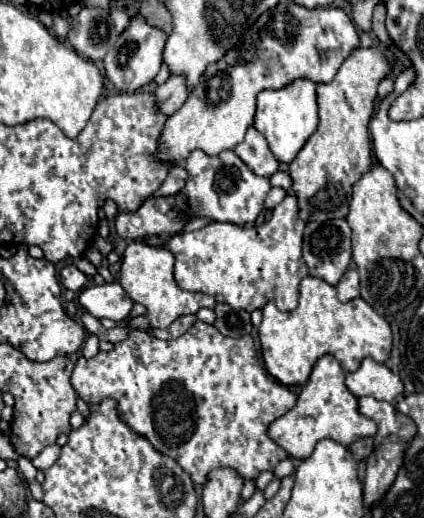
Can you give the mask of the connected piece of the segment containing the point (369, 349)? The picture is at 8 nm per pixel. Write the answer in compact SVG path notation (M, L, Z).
M304 277L300 281L300 303L294 311L282 313L274 303L268 303L262 313L264 319L258 335L264 367L282 385L304 385L312 365L322 355L334 355L346 373L356 371L364 357L372 357L378 363L384 363L390 357L392 329L388 321L360 297L348 303L338 301L336 287L322 279Z

